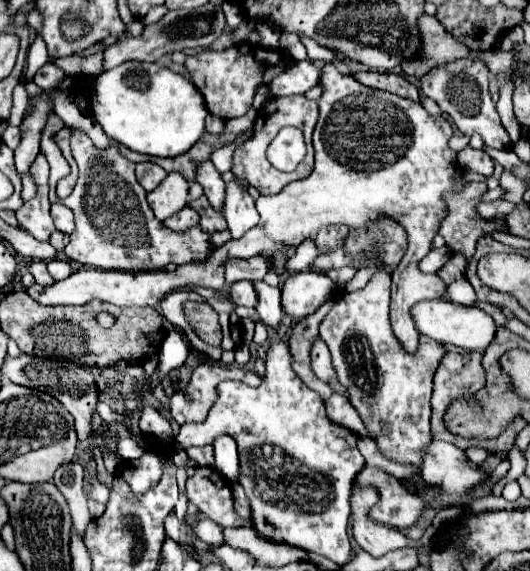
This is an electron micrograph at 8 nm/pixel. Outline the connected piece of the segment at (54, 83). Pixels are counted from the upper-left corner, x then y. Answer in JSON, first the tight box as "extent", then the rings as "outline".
{"extent":[34,64,66,90],"outline":[[[46,64],[36,72],[34,82],[44,90],[52,90],[52,88],[58,88],[58,84],[64,78],[66,78],[66,72],[62,68],[58,68],[56,64]]]}

